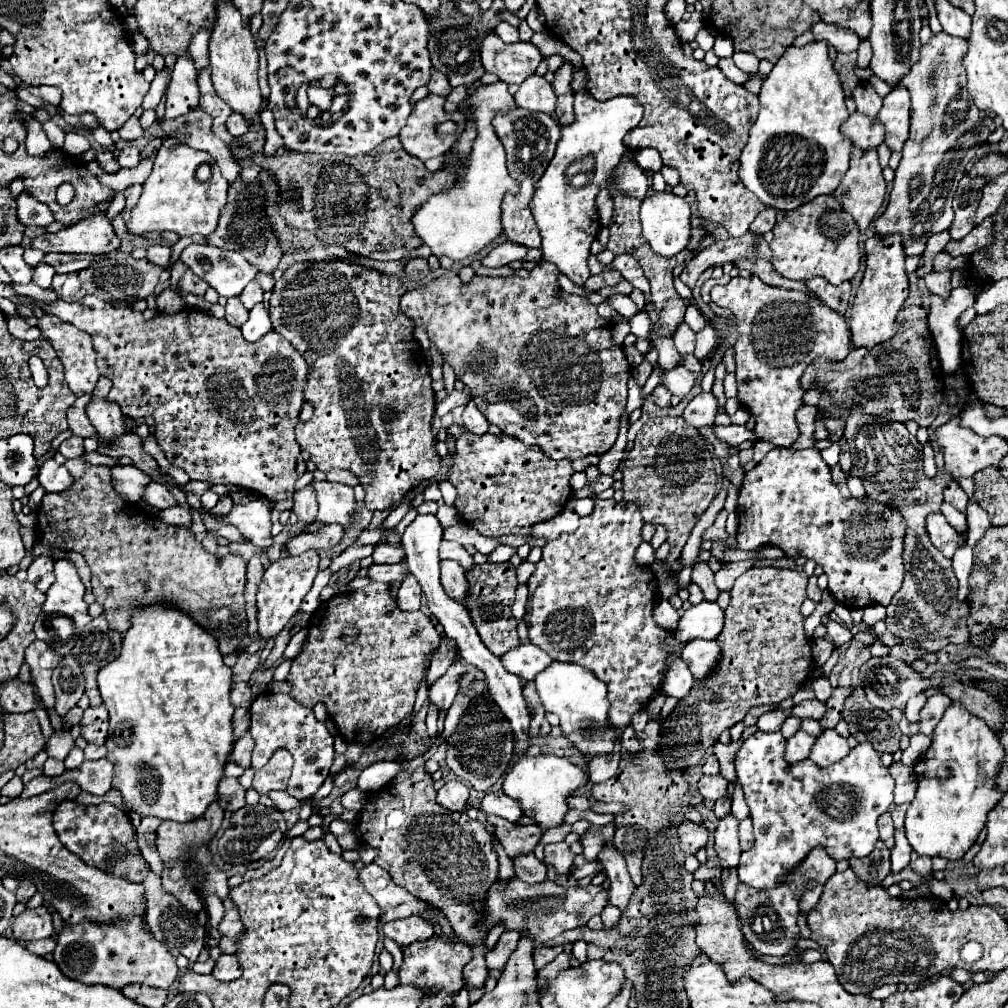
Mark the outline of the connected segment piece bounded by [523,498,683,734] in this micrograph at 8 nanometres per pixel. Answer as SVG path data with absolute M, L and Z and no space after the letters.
M595 498L593 512L579 520L579 528L573 534L559 536L543 546L543 556L535 564L535 572L527 582L529 602L523 616L533 644L543 648L553 660L581 664L607 684L607 720L617 734L629 726L631 716L643 710L659 690L661 676L667 668L667 656L671 652L679 654L683 648L673 632L659 628L651 616L657 602L657 582L653 582L655 576L649 568L635 564L635 548L641 544L641 528L643 518L637 504Z

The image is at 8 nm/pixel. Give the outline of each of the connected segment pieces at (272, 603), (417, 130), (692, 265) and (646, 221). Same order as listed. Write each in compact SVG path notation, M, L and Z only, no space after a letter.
M309 550L301 556L287 556L273 562L263 576L263 582L257 592L257 610L259 610L259 634L261 638L271 638L279 634L289 618L299 610L305 594L311 590L313 580L319 572L319 554Z
M429 94L427 98L419 100L407 118L407 124L399 132L399 140L401 140L403 148L411 156L417 156L423 162L433 156L445 154L457 140L457 136L453 136L453 134L441 138L435 132L435 126L439 122L457 120L461 126L465 124L465 120L459 114L445 112L443 104L445 104L445 98L435 96L435 94Z
M747 232L745 236L739 238L729 238L729 240L717 240L713 246L709 246L707 250L695 254L691 258L691 262L685 266L685 270L681 272L681 280L693 288L697 278L711 266L723 266L727 262L735 262L739 258L755 258L757 256L757 238L753 232Z
M649 190L641 202L639 214L641 214L643 236L645 236L645 240L653 252L657 252L661 256L675 256L677 252L681 252L687 246L689 234L691 234L691 226L689 226L691 208L689 208L685 198L675 196L673 192Z

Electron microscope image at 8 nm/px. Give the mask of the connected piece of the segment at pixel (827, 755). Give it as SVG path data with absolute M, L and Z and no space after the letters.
M825 728L817 736L817 744L813 744L813 752L809 752L809 758L819 766L827 766L841 760L847 752L849 752L847 740L841 738L833 728Z

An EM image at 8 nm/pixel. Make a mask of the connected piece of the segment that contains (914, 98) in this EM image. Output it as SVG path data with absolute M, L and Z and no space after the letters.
M945 32L933 34L931 40L921 46L921 60L901 78L901 84L911 94L911 130L901 152L903 158L895 170L887 210L875 220L875 230L879 236L899 232L907 256L923 254L927 238L951 226L953 192L957 190L957 182L965 176L969 162L961 160L961 150L979 146L987 142L989 136L979 108L967 92L965 70L961 68L965 52L965 40Z

